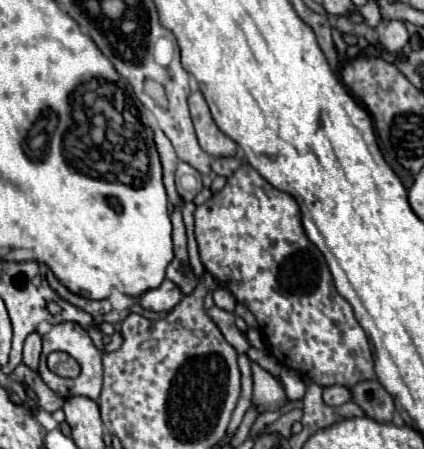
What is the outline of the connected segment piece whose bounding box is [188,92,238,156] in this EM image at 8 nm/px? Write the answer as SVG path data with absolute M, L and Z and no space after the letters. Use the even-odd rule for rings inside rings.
M194 92L190 94L188 102L190 102L190 114L194 120L196 136L198 136L202 150L208 152L210 156L236 156L238 152L236 142L218 130L218 126L214 124L210 116L204 96L200 92Z

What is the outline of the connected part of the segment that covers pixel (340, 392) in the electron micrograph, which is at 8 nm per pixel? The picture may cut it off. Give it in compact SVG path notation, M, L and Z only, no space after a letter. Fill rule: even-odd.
M332 386L332 388L324 388L324 404L326 406L340 406L344 402L348 402L352 396L350 396L350 390L344 388L344 386Z

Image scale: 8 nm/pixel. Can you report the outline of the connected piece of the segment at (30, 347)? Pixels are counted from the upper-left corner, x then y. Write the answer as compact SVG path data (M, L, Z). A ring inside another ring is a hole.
M38 332L28 334L24 342L24 364L32 370L38 370L38 358L42 352L42 336Z

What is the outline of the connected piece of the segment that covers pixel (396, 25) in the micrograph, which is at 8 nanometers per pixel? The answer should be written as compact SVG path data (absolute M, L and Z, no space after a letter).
M382 20L376 28L378 40L390 50L390 52L400 52L406 42L408 42L408 30L404 22L400 20Z

